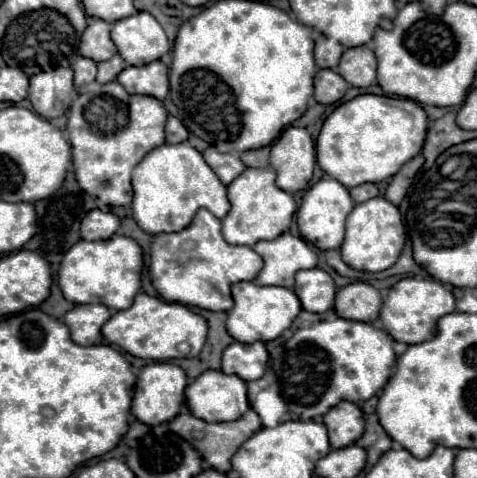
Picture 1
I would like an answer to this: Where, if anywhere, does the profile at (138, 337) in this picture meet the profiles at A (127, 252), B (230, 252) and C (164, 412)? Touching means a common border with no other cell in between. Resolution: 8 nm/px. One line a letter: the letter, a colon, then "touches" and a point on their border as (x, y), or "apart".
A: touches (130, 306)
B: touches (176, 302)
C: touches (161, 360)

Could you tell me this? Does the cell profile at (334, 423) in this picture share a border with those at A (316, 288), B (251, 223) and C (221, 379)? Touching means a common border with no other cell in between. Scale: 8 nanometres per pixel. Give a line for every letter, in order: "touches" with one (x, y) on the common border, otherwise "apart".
A: apart
B: apart
C: apart

